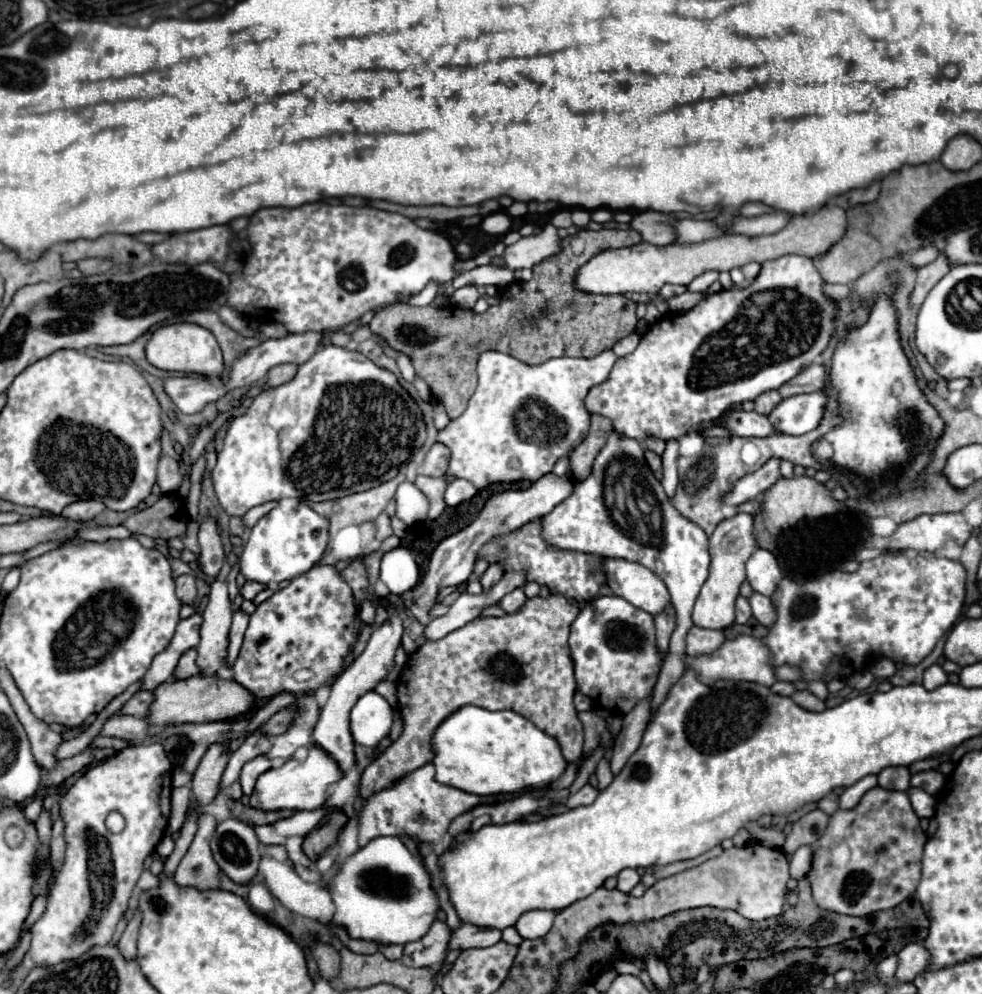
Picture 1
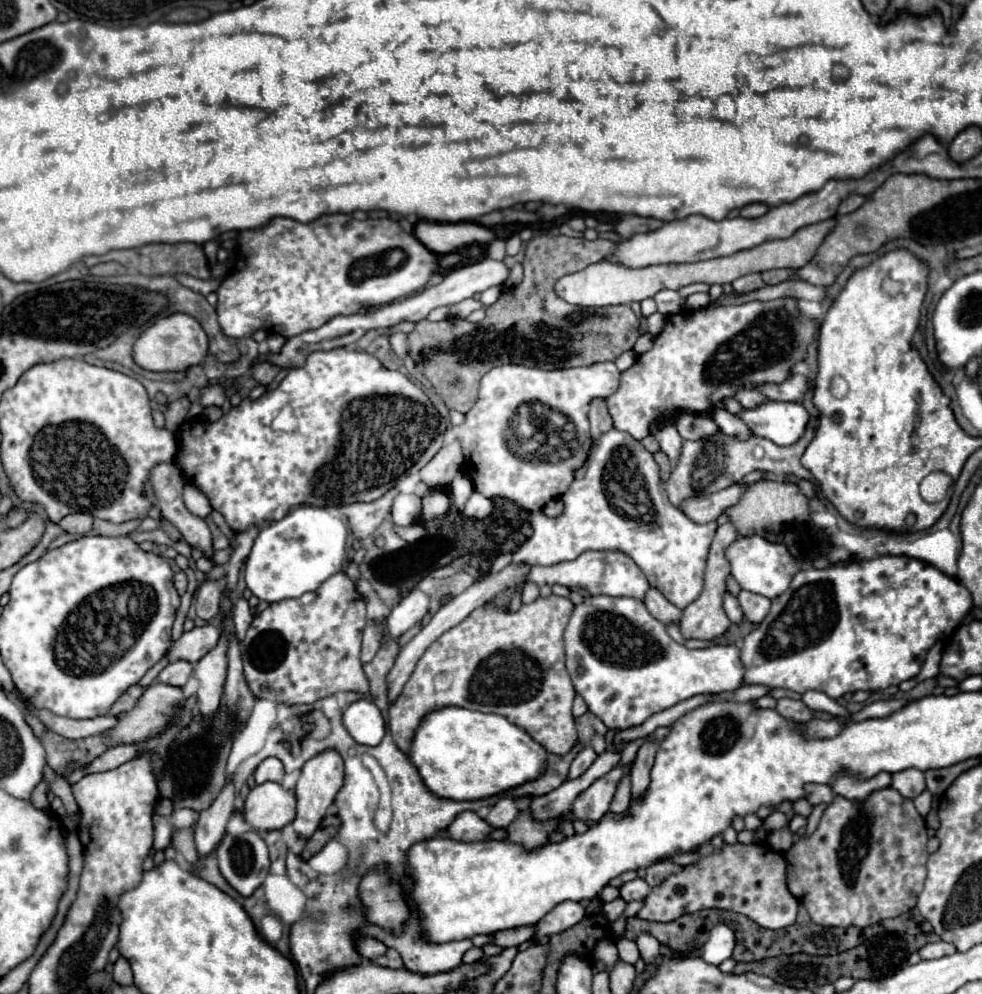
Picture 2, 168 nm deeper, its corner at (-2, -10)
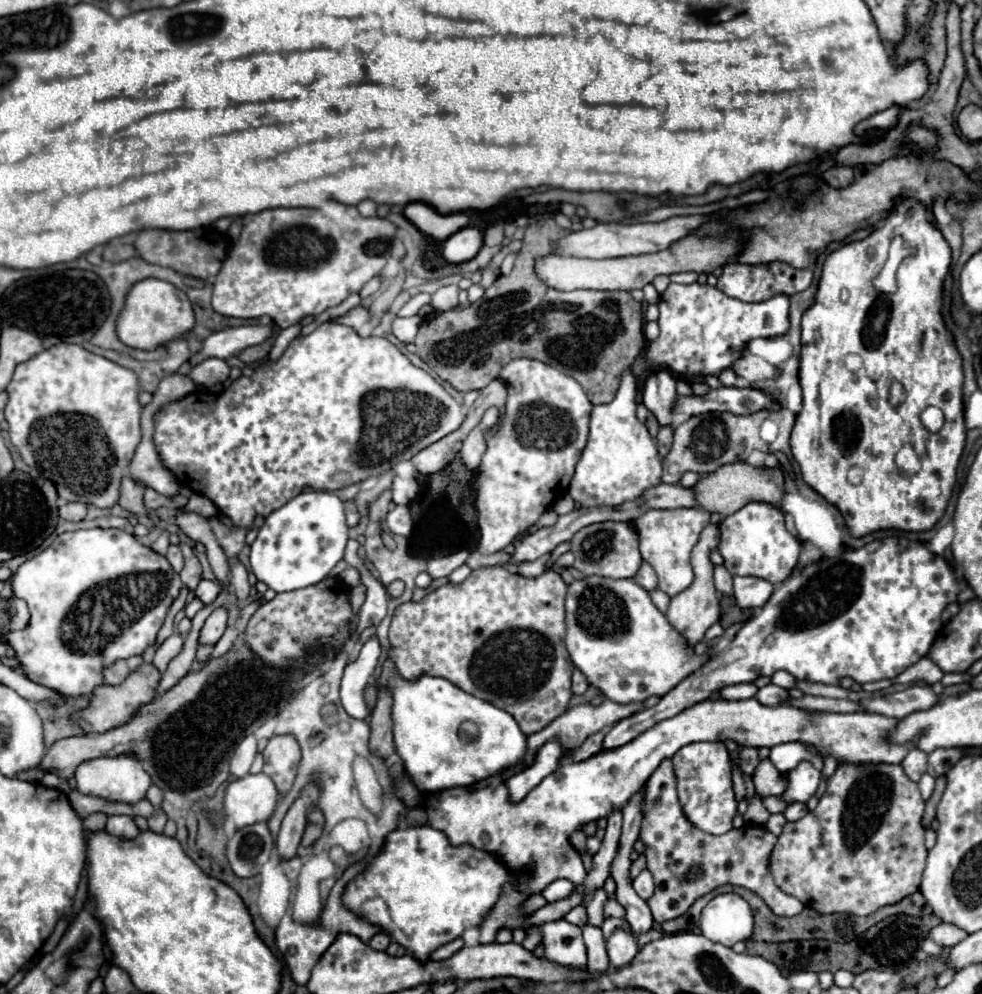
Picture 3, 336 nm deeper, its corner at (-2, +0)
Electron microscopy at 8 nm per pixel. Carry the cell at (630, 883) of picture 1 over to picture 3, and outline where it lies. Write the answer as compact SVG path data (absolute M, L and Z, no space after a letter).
M644 869L632 883L634 891L642 897L642 899L650 899L652 893L654 893L654 879L652 879L652 873L648 869Z

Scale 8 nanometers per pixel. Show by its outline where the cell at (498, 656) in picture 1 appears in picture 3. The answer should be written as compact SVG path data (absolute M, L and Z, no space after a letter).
M502 565L478 567L458 585L448 581L422 601L402 603L392 617L388 655L402 677L416 679L424 673L444 677L462 691L508 711L518 721L522 733L532 735L564 713L572 697L570 677L574 665L568 661L568 651L562 643L566 631L564 597L566 583L556 571L544 571L540 577L528 579L510 573Z

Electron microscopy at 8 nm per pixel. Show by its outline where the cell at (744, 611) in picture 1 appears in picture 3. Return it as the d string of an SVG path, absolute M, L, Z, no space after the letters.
M724 565L714 567L714 585L720 593L732 595L732 575L726 571Z

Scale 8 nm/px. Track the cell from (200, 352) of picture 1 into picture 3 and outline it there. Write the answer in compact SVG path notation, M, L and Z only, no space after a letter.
M148 277L132 285L132 289L126 295L124 307L116 319L118 339L128 347L146 351L166 345L176 337L182 337L192 327L194 327L194 313L186 293L176 289L172 283L154 277Z

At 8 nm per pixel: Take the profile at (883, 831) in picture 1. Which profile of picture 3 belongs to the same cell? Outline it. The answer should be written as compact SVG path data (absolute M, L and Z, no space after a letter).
M838 765L836 773L828 779L828 789L826 793L820 797L820 803L816 805L814 811L808 811L806 817L794 821L794 823L786 823L774 849L770 855L770 873L776 881L776 885L796 897L798 901L802 901L806 907L816 909L818 913L854 913L854 915L870 915L874 911L878 911L880 907L892 905L902 901L904 897L908 897L910 893L914 893L920 887L920 879L922 879L922 871L926 867L926 857L928 851L924 847L924 827L922 827L922 813L924 813L924 799L920 797L918 785L914 781L908 779L908 775L904 773L902 765Z

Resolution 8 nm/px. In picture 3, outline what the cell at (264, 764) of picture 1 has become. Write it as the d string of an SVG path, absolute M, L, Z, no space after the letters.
M276 735L264 749L262 773L274 781L280 799L290 791L294 783L294 771L298 773L300 757L300 745L292 735Z

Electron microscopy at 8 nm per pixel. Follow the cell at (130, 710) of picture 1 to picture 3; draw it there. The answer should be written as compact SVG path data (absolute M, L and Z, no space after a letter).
M136 655L136 657L128 657L124 661L114 661L108 669L104 669L104 681L110 683L110 685L118 685L126 679L128 673L132 673L136 667L142 665L142 657Z

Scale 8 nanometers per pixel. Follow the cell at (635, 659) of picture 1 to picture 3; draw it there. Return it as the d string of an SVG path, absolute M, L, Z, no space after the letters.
M584 577L568 585L566 593L566 647L572 663L586 675L588 683L598 687L608 699L616 703L646 701L652 695L664 697L674 689L684 677L696 671L704 661L704 655L696 655L692 647L680 637L680 633L666 621L664 613L656 609L646 589L630 579L610 579L610 577Z

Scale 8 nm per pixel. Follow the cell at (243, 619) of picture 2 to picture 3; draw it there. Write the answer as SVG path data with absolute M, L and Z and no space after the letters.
M234 559L230 561L230 583L238 595L238 599L246 599L248 593L250 593L250 585L248 585L248 571L246 567L242 565L240 559Z

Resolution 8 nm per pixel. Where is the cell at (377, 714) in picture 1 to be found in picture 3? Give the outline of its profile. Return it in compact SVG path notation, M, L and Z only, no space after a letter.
M372 635L362 645L358 657L352 663L348 663L344 669L344 677L342 677L342 685L340 685L340 699L342 699L342 707L346 709L346 713L356 719L368 717L364 689L372 679L380 653L382 653L380 641L376 635Z

